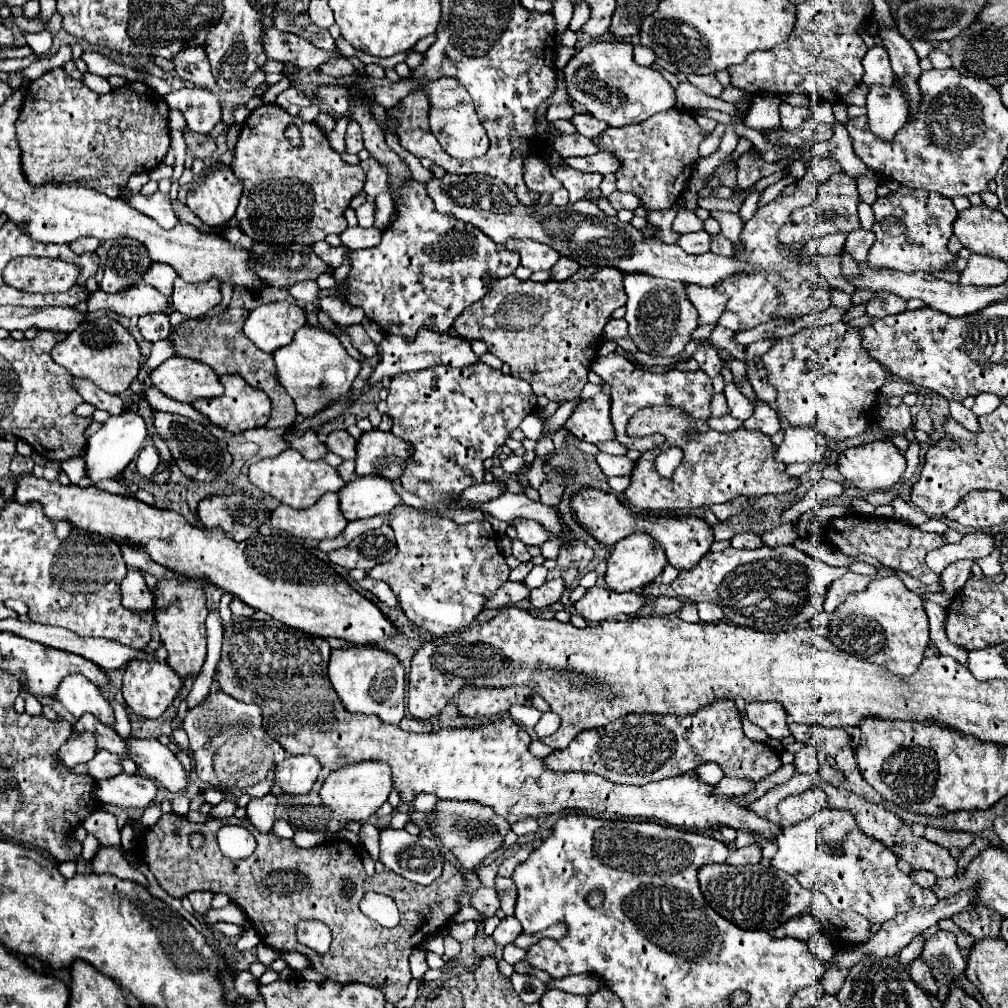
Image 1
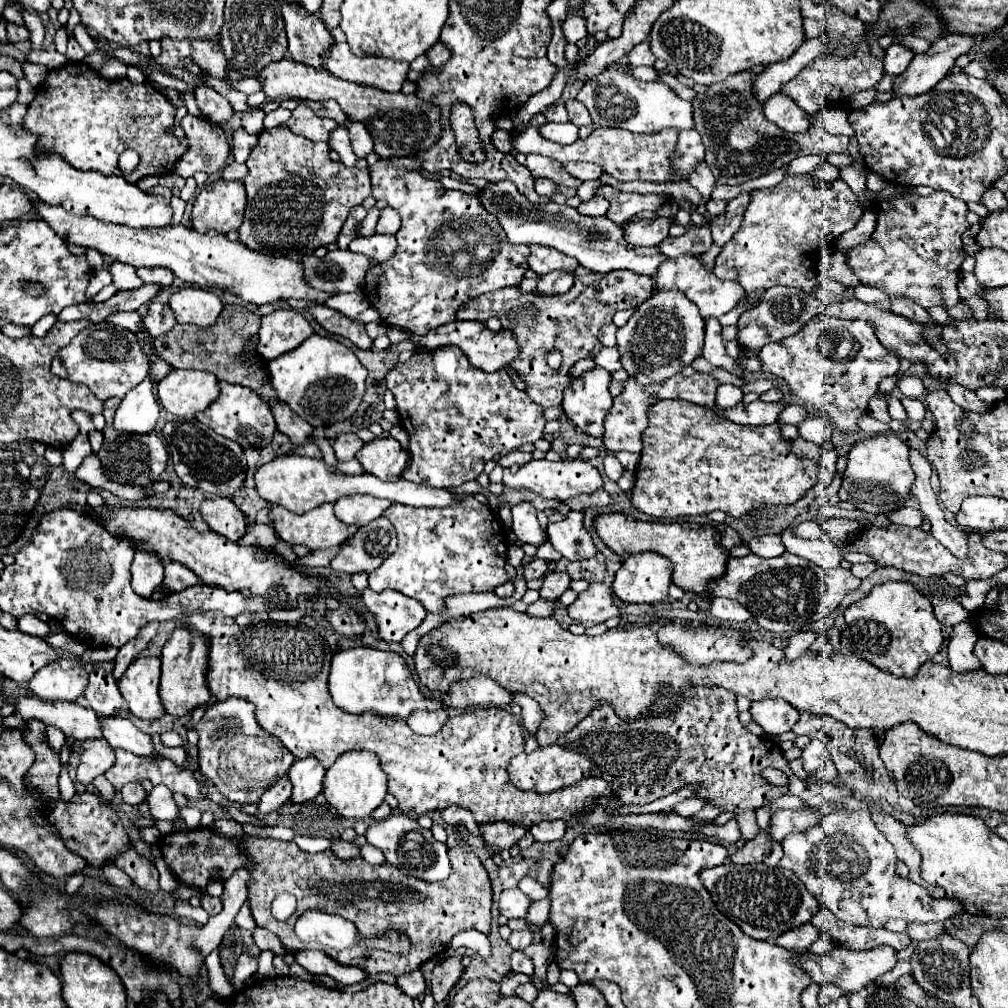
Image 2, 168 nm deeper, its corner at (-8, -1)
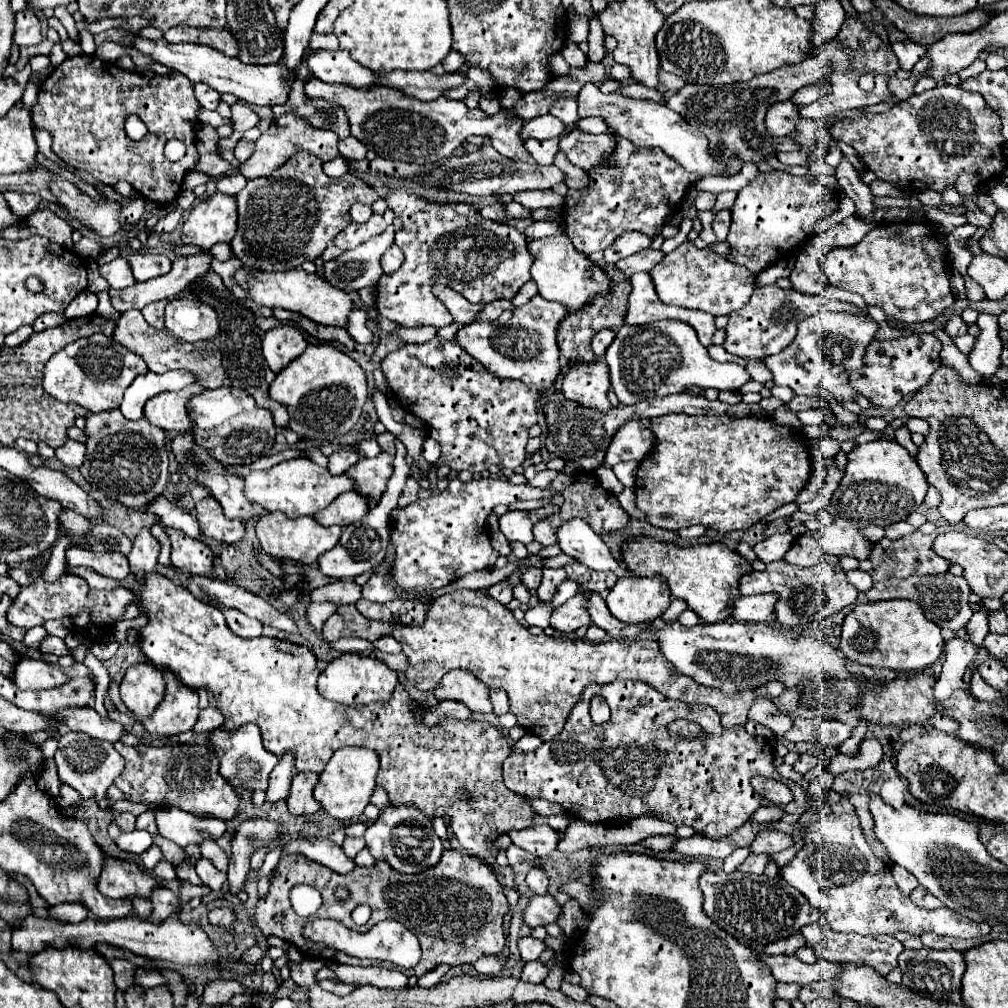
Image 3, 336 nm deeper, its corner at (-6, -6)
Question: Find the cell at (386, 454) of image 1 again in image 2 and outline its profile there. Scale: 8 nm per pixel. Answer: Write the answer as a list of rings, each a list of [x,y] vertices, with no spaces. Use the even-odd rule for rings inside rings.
[[[376,437],[372,443],[366,443],[360,449],[356,459],[366,473],[376,475],[382,481],[396,481],[408,465],[408,451],[402,449],[394,437]]]

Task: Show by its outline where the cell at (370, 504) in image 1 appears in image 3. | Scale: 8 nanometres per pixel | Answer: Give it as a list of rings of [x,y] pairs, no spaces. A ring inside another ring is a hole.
[[[348,492],[342,494],[340,498],[336,498],[336,502],[332,502],[332,506],[328,506],[328,510],[320,510],[320,514],[314,514],[314,518],[322,524],[322,526],[350,526],[354,522],[360,522],[368,512],[370,512],[370,502],[368,498],[364,498],[360,492]]]

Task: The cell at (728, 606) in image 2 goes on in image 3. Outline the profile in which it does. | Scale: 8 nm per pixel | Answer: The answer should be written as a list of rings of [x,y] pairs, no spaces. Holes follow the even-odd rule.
[[[756,594],[756,596],[742,596],[732,604],[732,620],[736,622],[766,622],[774,612],[776,594]]]

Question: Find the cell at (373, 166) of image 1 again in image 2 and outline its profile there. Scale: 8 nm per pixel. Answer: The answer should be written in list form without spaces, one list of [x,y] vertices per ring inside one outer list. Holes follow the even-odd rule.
[[[376,161],[370,167],[370,175],[372,195],[376,199],[386,199],[388,205],[402,217],[396,257],[392,257],[390,263],[376,265],[372,273],[368,273],[364,287],[372,307],[380,311],[384,325],[396,325],[404,331],[422,335],[430,329],[438,329],[440,325],[456,321],[456,311],[462,303],[488,291],[520,285],[528,269],[526,259],[530,249],[526,245],[510,245],[506,241],[506,233],[502,233],[502,225],[498,225],[498,219],[486,213],[474,195],[450,191],[436,179],[426,179],[418,171],[396,169],[388,161]]]

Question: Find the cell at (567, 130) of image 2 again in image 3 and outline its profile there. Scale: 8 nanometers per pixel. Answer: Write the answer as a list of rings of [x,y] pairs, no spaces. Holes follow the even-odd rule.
[[[560,134],[556,138],[550,138],[550,140],[536,140],[536,138],[528,138],[524,142],[524,146],[528,148],[528,152],[532,154],[532,158],[538,162],[538,164],[552,164],[554,162],[554,156],[558,152],[558,144],[560,140],[564,138],[566,134]]]

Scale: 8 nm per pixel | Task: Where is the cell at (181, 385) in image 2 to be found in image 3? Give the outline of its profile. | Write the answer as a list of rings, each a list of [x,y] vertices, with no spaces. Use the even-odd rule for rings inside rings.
[[[190,384],[176,392],[162,392],[150,398],[144,406],[144,418],[154,426],[168,432],[186,432],[192,428],[192,420],[188,416],[188,400],[200,394],[204,388],[200,384]]]

